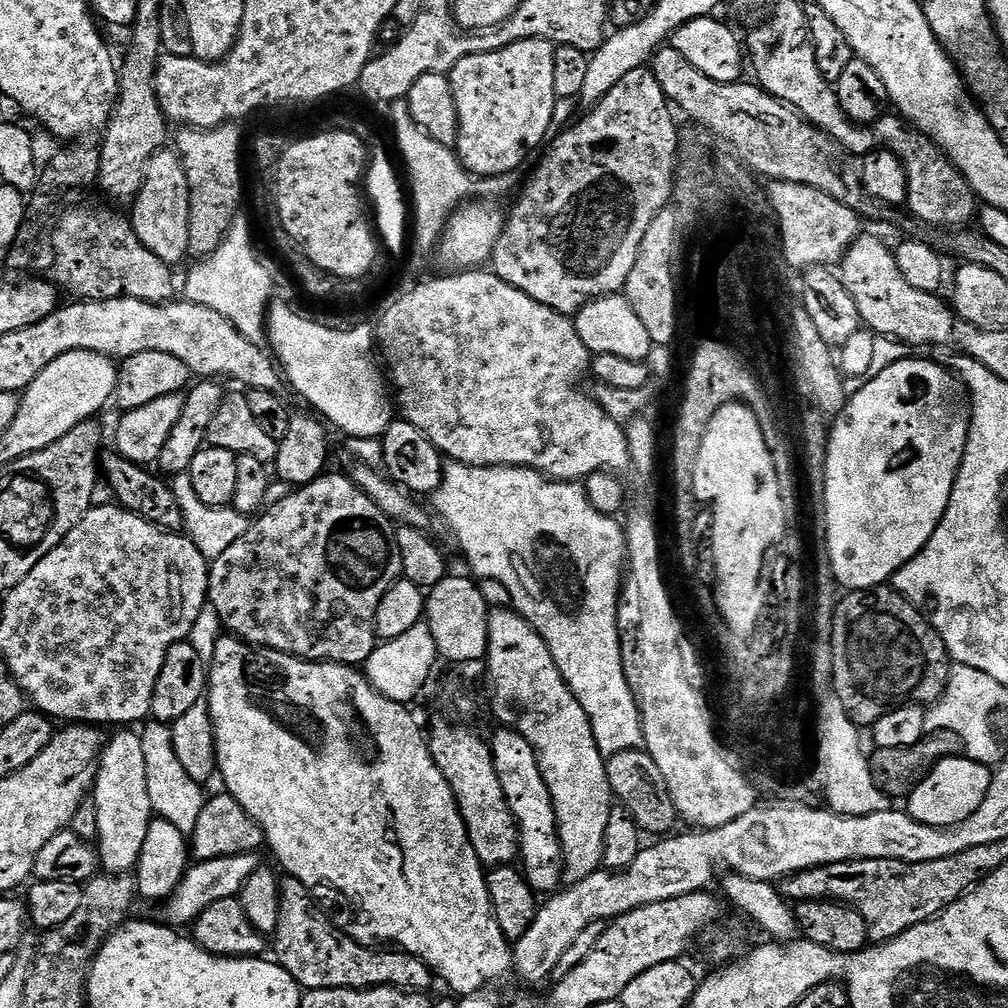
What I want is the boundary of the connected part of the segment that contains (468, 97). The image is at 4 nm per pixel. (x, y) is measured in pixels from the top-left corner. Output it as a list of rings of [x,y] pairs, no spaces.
[[[516,38],[513,42],[505,43],[503,48],[496,48],[492,52],[476,52],[472,56],[464,56],[458,66],[454,66],[450,73],[452,89],[454,90],[454,102],[458,106],[458,138],[456,139],[455,151],[458,153],[460,161],[473,176],[483,176],[485,178],[497,178],[504,176],[507,172],[512,172],[524,159],[527,158],[528,152],[532,152],[544,139],[547,141],[548,127],[552,124],[552,115],[556,112],[558,97],[554,90],[554,54],[556,48],[550,40],[537,40],[535,38]]]

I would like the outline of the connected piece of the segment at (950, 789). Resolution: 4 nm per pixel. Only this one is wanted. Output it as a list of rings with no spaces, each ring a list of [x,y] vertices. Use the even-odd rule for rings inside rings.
[[[963,755],[948,756],[945,760],[940,760],[937,764],[932,765],[921,784],[908,793],[906,811],[918,822],[929,824],[931,828],[953,828],[958,822],[970,818],[970,814],[974,814],[974,810],[978,810],[978,806],[982,806],[992,785],[992,778],[993,773],[990,771],[989,765],[969,760]]]

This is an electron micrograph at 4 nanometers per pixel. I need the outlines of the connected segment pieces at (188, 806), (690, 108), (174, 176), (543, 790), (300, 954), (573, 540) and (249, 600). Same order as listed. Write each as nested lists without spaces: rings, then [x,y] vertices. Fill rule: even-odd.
[[[147,721],[140,730],[142,755],[145,757],[147,794],[153,813],[159,818],[174,824],[184,835],[191,835],[204,808],[206,794],[203,787],[192,780],[178,761],[170,726],[160,721]]]
[[[661,46],[656,49],[650,71],[654,74],[658,86],[662,86],[664,95],[677,109],[680,107],[689,116],[689,121],[708,129],[721,141],[724,139],[730,147],[737,148],[737,150],[732,150],[738,153],[739,159],[752,172],[761,177],[768,176],[769,181],[785,180],[786,182],[798,182],[802,186],[814,186],[814,190],[822,190],[826,194],[830,194],[830,198],[850,206],[850,210],[857,212],[861,218],[868,219],[868,216],[872,220],[891,218],[893,209],[873,200],[868,191],[865,190],[860,177],[857,157],[847,152],[833,136],[827,136],[822,129],[814,127],[800,113],[789,108],[782,101],[774,99],[772,95],[755,83],[723,84],[722,82],[714,82],[710,78],[706,78],[706,74],[694,70],[694,66],[690,66],[690,62],[686,62],[686,58],[682,58],[682,54],[678,54],[678,50],[674,50],[671,46]]]
[[[161,150],[152,155],[148,165],[144,167],[144,185],[140,187],[131,208],[132,229],[138,234],[146,250],[158,254],[158,258],[162,258],[162,262],[169,266],[176,266],[180,259],[188,256],[190,194],[186,170],[175,151]]]
[[[497,727],[497,732],[490,736],[492,750],[492,765],[498,774],[498,782],[502,786],[502,794],[506,794],[506,802],[512,811],[512,817],[516,820],[516,830],[520,833],[520,851],[518,864],[524,874],[524,881],[531,886],[537,894],[552,894],[562,884],[562,857],[560,855],[560,836],[556,833],[556,815],[553,812],[552,799],[546,786],[546,782],[540,773],[540,767],[536,761],[534,750],[522,734],[518,734],[512,728]]]
[[[285,875],[279,881],[279,900],[277,902],[277,926],[270,948],[274,953],[276,963],[288,971],[290,978],[300,983],[301,989],[313,988],[402,988],[423,993],[434,981],[434,973],[427,964],[423,964],[414,954],[403,950],[392,952],[375,952],[348,936],[343,936],[322,913],[316,909],[314,901],[308,897],[309,885],[295,880],[293,876]]]
[[[448,462],[443,465],[441,484],[431,494],[430,500],[436,503],[437,514],[448,523],[449,530],[456,535],[456,540],[460,543],[460,548],[464,551],[469,566],[472,567],[471,575],[479,579],[493,579],[502,582],[502,585],[506,586],[506,590],[509,591],[511,607],[519,612],[520,617],[544,639],[562,678],[568,683],[574,698],[578,700],[582,710],[588,715],[588,721],[594,730],[594,738],[598,742],[600,753],[607,758],[622,751],[643,749],[644,732],[640,729],[640,711],[626,682],[626,674],[622,670],[622,658],[625,653],[620,650],[620,631],[616,617],[621,605],[622,573],[626,568],[626,532],[621,521],[594,510],[594,506],[590,506],[583,483],[554,480],[534,468],[475,468],[472,464]]]
[[[323,474],[304,487],[289,491],[276,505],[265,507],[251,521],[249,528],[232,546],[223,551],[222,556],[211,561],[208,570],[208,599],[207,603],[218,610],[221,625],[237,640],[255,646],[257,649],[269,648],[275,652],[285,652],[296,656],[299,660],[314,660],[330,664],[346,664],[362,666],[375,650],[378,637],[375,628],[375,614],[378,613],[379,603],[387,591],[397,581],[402,573],[402,558],[398,554],[398,542],[394,531],[393,521],[389,520],[378,506],[374,506],[371,498],[361,490],[347,475],[329,476]]]

